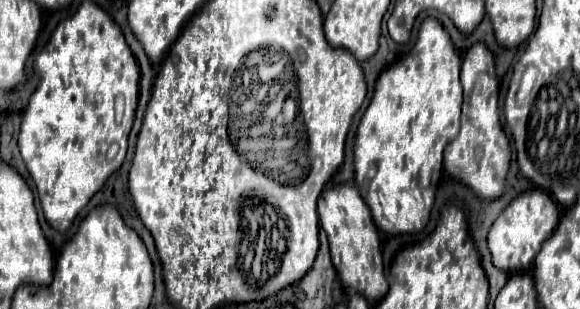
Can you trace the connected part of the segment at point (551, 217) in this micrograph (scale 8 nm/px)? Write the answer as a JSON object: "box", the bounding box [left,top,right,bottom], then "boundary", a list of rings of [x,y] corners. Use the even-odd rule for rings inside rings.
{"box":[488,189,560,275],"boundary":[[[534,189],[518,195],[490,227],[488,249],[492,253],[494,267],[498,267],[508,275],[528,271],[536,251],[540,251],[542,243],[556,231],[558,219],[560,219],[560,209],[550,195],[544,195],[544,191]]]}

